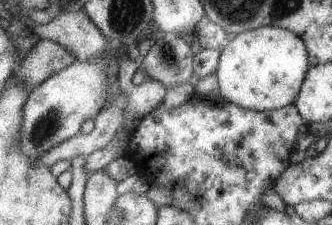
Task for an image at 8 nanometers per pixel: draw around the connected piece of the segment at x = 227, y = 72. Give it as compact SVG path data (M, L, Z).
M279 26L249 30L232 36L222 49L216 71L219 96L245 109L274 112L298 99L310 66L306 42L294 31Z

